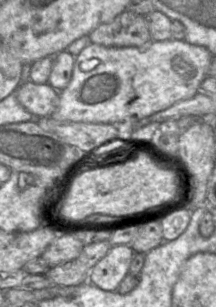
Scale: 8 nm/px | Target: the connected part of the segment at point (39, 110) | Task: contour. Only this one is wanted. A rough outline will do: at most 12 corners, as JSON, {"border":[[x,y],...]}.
{"border":[[23,82],[16,97],[34,118],[50,117],[59,91],[48,83]]}

